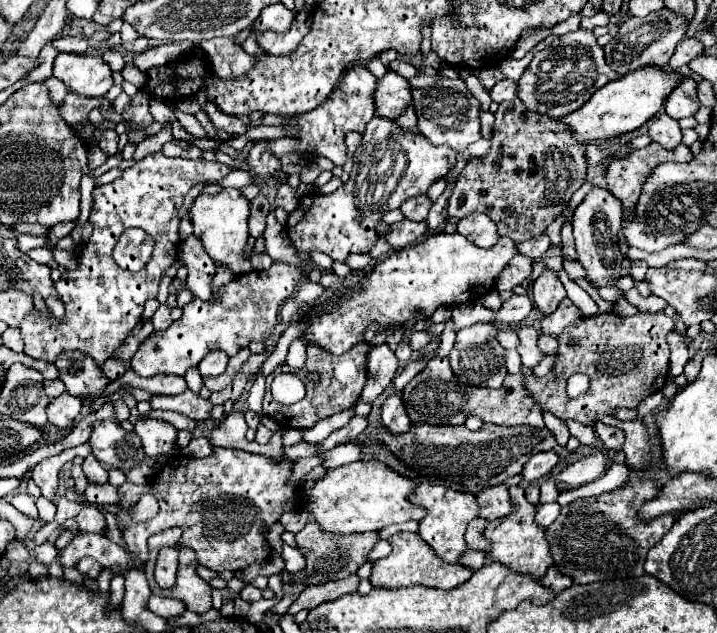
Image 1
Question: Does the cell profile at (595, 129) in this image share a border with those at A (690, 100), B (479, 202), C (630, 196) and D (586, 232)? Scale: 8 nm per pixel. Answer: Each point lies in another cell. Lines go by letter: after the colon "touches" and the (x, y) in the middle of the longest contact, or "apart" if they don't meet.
A: touches (670, 92)
B: touches (571, 132)
C: apart
D: apart

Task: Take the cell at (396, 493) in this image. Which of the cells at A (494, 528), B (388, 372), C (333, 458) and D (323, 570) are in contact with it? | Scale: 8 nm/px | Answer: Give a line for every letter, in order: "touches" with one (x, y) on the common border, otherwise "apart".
A: apart
B: apart
C: touches (344, 464)
D: touches (337, 533)

